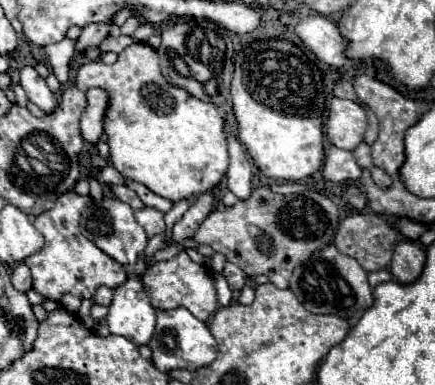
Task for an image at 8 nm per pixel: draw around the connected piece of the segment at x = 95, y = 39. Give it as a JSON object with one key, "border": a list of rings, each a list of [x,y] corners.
{"border":[[[113,20],[85,26],[83,32],[81,32],[81,36],[79,36],[79,40],[77,40],[77,50],[83,52],[83,50],[87,50],[87,48],[91,48],[91,46],[99,46],[99,44],[109,36],[111,24],[113,24]]]}

